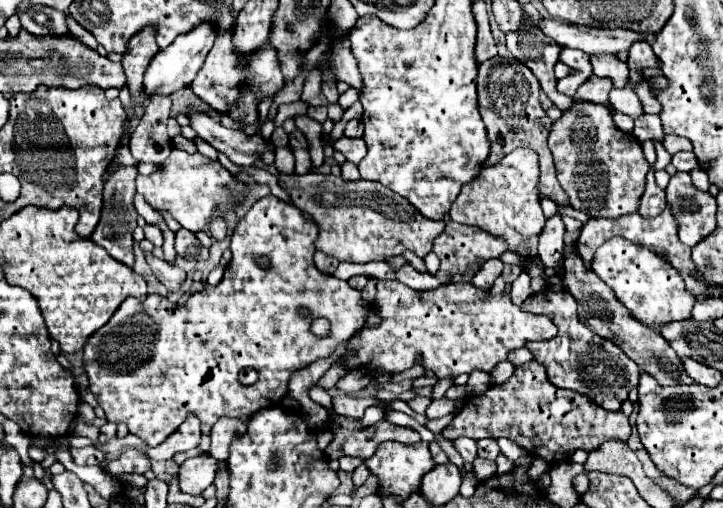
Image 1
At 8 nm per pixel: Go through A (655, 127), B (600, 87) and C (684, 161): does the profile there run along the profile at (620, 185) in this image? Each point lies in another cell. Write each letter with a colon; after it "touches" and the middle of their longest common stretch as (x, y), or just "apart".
A: touches (635, 137)
B: touches (592, 102)
C: apart

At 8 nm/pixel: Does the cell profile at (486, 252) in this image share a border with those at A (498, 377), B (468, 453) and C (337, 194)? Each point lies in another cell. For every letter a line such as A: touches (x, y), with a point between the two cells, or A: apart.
A: apart
B: apart
C: touches (437, 236)

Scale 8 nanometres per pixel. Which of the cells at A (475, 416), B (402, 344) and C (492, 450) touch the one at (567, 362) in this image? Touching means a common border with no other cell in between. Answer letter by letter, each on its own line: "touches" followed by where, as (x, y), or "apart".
A: touches (572, 390)
B: touches (547, 318)
C: apart

